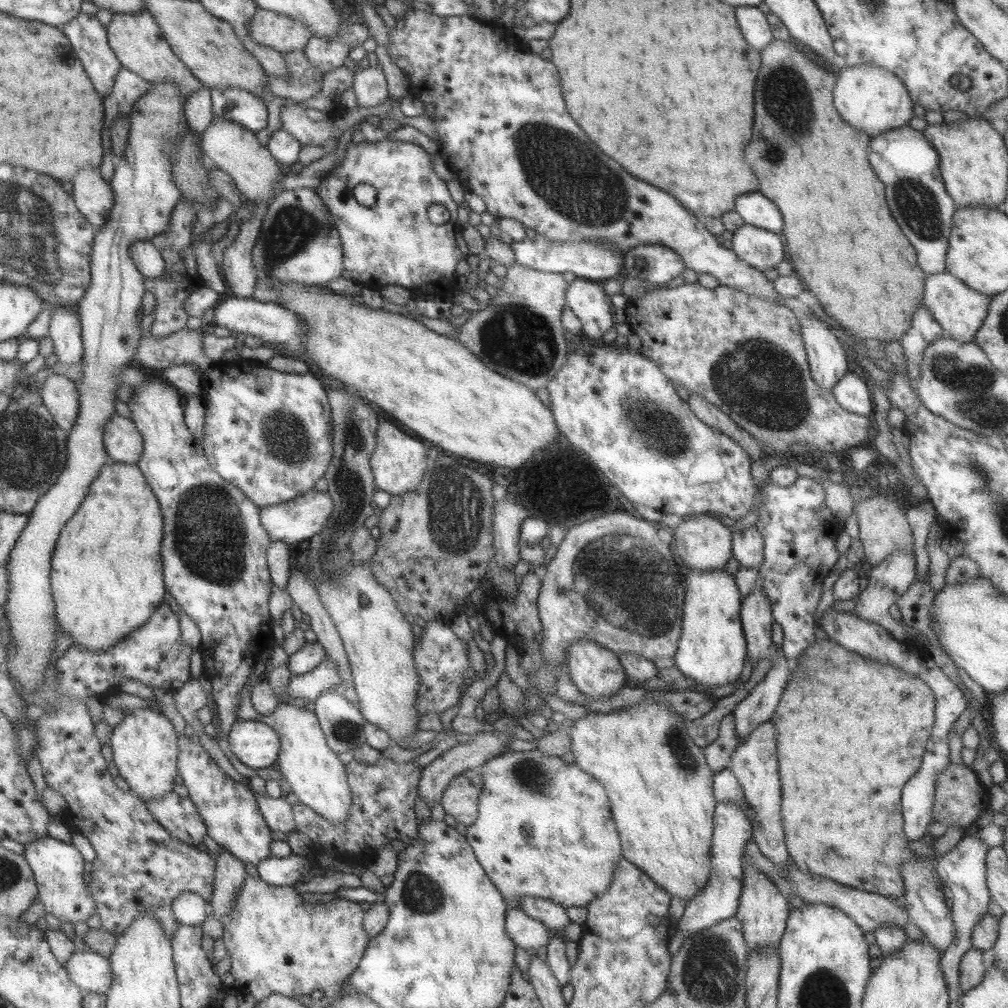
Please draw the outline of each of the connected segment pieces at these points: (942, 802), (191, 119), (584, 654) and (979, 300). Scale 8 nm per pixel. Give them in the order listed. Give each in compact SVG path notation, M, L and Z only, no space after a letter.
M950 764L935 779L935 789L933 789L932 820L945 826L957 824L960 828L959 835L971 825L975 824L979 811L988 807L989 790L981 785L975 777L975 773L969 766L964 764Z
M204 85L181 104L184 122L191 131L202 133L212 120L210 89Z
M575 640L573 644L570 644L566 650L565 662L569 668L571 683L583 697L587 697L591 701L607 699L617 693L621 687L626 686L626 675L617 655L609 649L595 644L592 640Z
M947 271L926 275L923 287L922 306L941 328L944 335L959 342L972 342L974 334L982 326L989 309L990 297L965 286L956 276Z

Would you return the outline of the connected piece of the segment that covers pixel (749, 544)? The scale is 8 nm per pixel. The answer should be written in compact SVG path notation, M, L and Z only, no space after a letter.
M754 526L732 534L732 557L740 567L758 568L762 563L763 551L762 538Z

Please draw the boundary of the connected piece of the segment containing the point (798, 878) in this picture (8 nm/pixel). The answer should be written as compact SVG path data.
M750 837L747 841L742 856L743 862L754 866L754 869L766 874L768 879L775 883L775 886L781 891L781 894L788 900L789 897L800 896L805 903L826 904L833 906L844 912L853 922L861 928L865 934L875 931L875 928L881 928L888 924L894 924L899 928L909 922L909 915L904 906L897 906L893 898L881 896L872 892L865 892L856 888L851 888L839 884L834 880L823 878L822 876L811 876L807 872L801 872L794 864L788 863L786 870L776 870L776 868L765 858L757 848L755 841Z

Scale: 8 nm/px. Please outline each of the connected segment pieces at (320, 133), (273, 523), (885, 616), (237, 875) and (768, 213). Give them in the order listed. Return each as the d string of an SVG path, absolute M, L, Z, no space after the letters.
M282 104L283 109L280 111L280 122L281 128L288 132L297 142L301 145L305 144L307 146L319 146L326 140L333 138L334 136L339 137L344 130L347 130L351 124L356 124L363 120L363 114L365 110L360 107L353 108L353 110L343 110L338 112L336 115L329 115L322 120L311 120L305 115L305 107L291 104Z
M311 489L305 492L305 494L296 496L284 503L258 507L259 522L273 542L293 544L303 541L305 543L315 532L321 530L325 519L328 519L331 507L331 498L329 498L326 492L321 493Z
M897 550L895 553L888 554L884 562L872 567L867 578L865 588L860 590L854 600L854 609L851 613L858 616L861 620L868 620L883 627L896 641L902 641L910 637L905 630L905 626L900 621L893 619L889 615L889 607L892 606L897 598L917 580L915 574L914 554L908 550Z
M220 848L218 855L212 856L215 860L215 868L212 891L207 902L213 911L212 917L221 921L228 915L247 874L242 861L231 856L224 848Z
M758 191L737 196L734 210L745 224L778 234L782 232L779 210Z

